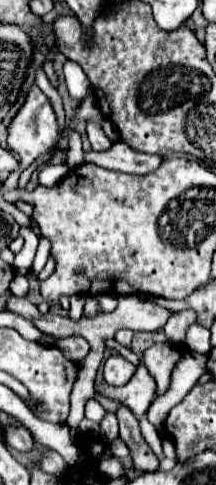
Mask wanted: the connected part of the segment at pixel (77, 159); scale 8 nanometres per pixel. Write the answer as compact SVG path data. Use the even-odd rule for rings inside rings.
M75 130L69 131L69 152L67 157L67 165L69 169L73 170L73 168L79 167L84 163L83 159L83 149L80 134Z

